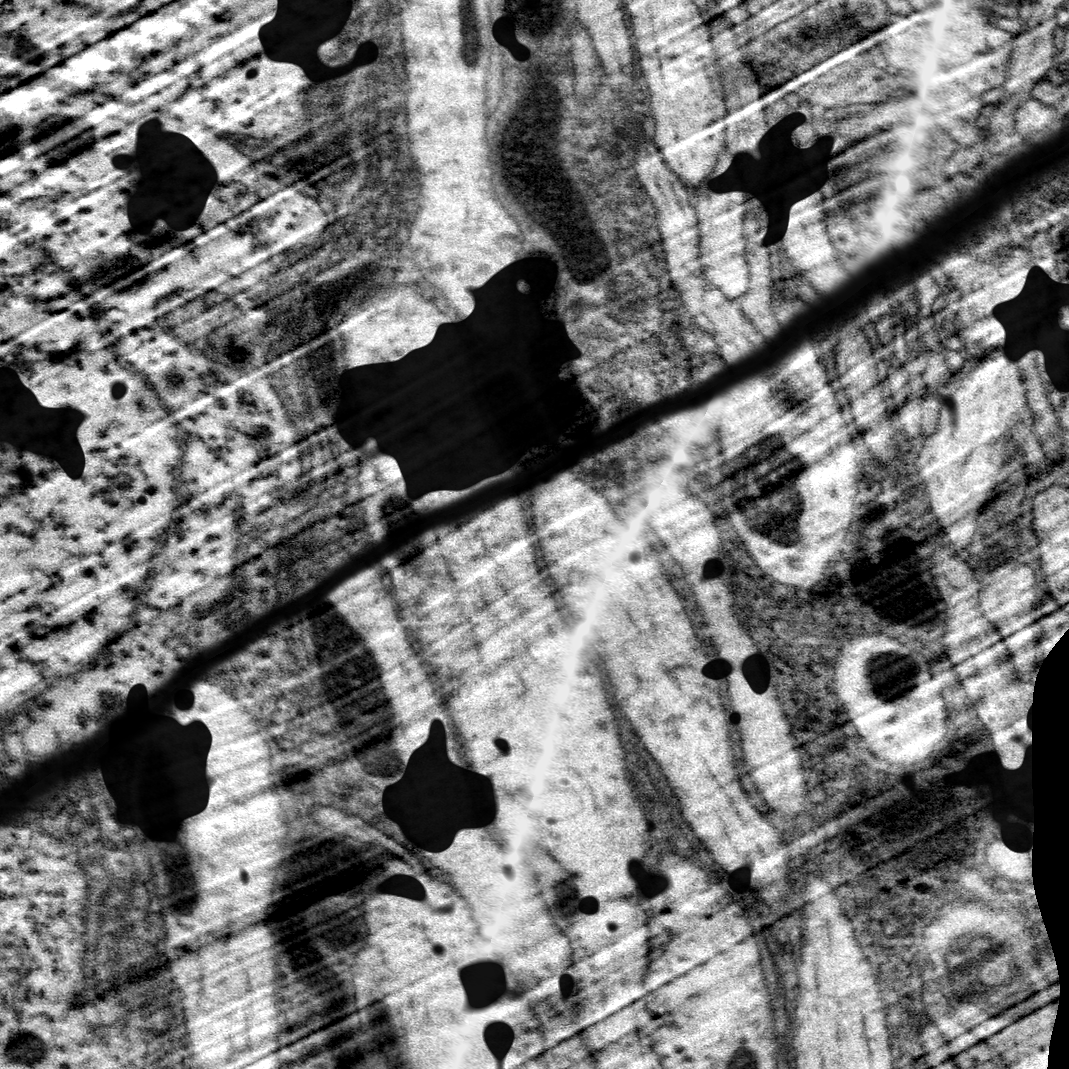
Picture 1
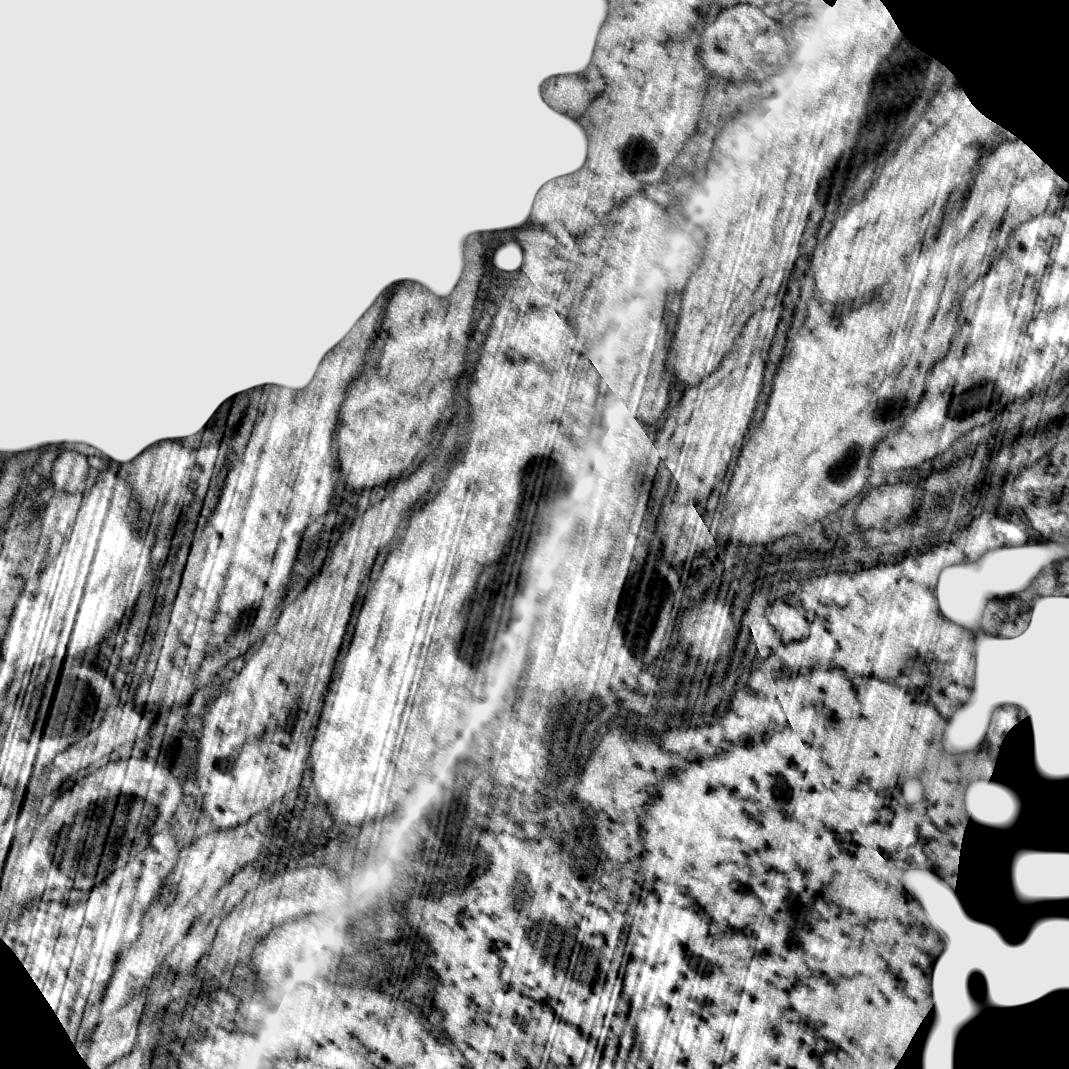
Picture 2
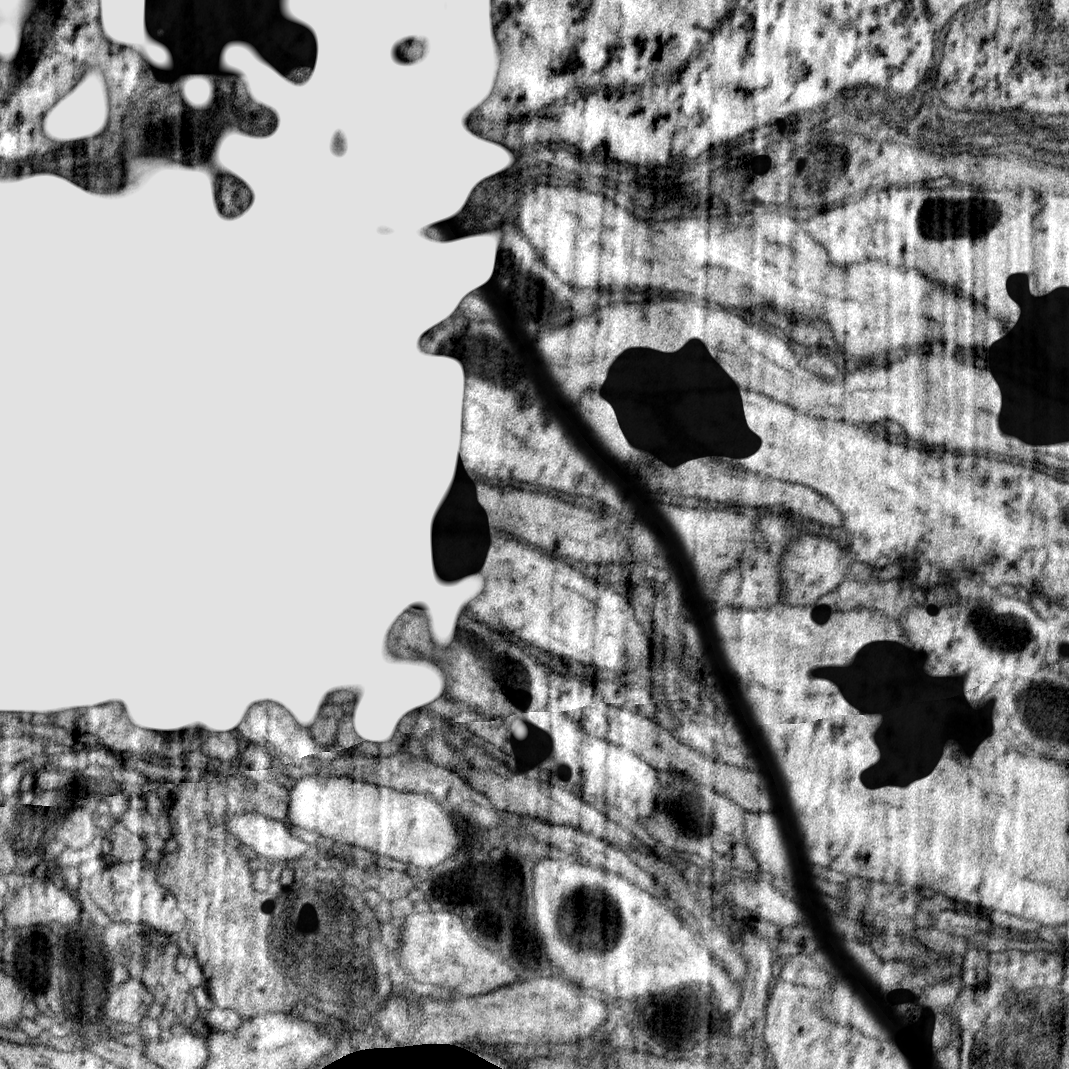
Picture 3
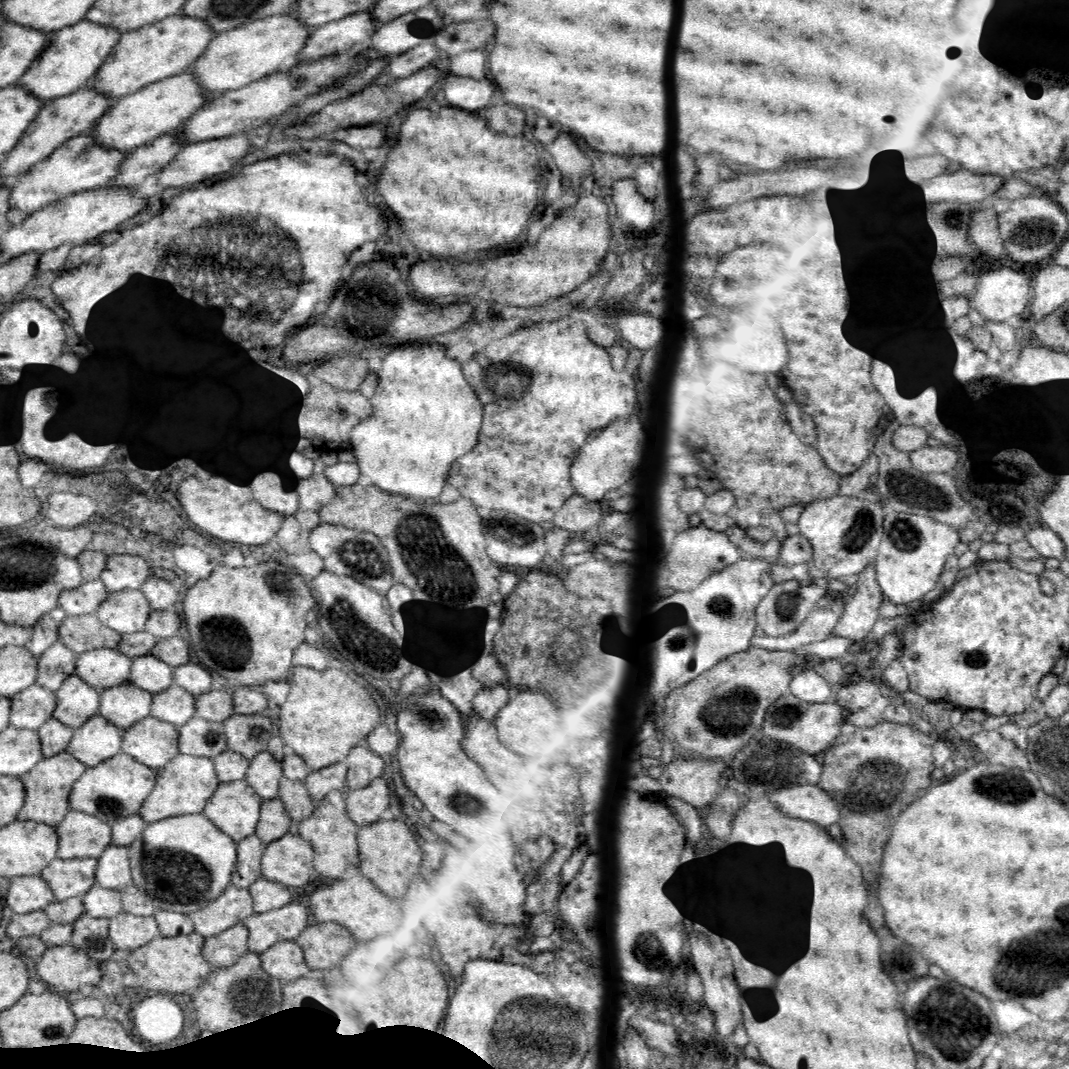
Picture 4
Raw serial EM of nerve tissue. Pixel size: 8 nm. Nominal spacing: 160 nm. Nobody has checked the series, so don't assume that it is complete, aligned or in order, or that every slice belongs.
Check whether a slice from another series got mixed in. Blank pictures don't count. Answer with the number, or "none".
4

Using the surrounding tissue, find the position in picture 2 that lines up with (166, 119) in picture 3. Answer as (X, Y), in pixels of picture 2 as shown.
(393, 977)

